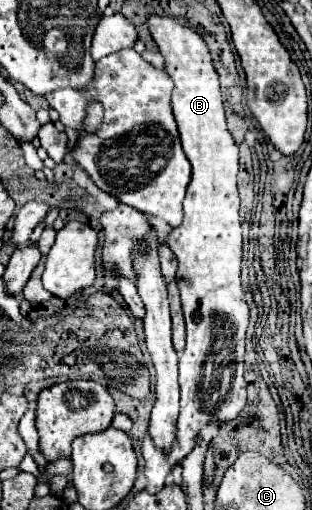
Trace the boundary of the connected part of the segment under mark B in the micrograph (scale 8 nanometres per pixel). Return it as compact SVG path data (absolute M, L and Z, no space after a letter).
M149 17L149 31L165 57L165 71L175 83L173 115L179 125L183 151L191 161L193 175L183 201L183 221L175 227L165 243L179 261L177 287L187 323L187 345L179 355L181 413L177 419L175 443L169 453L157 449L151 435L145 433L141 453L145 459L145 475L149 479L147 493L157 493L165 485L171 469L193 451L199 433L215 417L219 425L241 415L247 405L247 383L243 379L245 331L249 325L249 305L241 283L243 237L239 221L237 169L239 151L225 125L219 77L213 67L209 49L199 33L179 25L171 17Z

